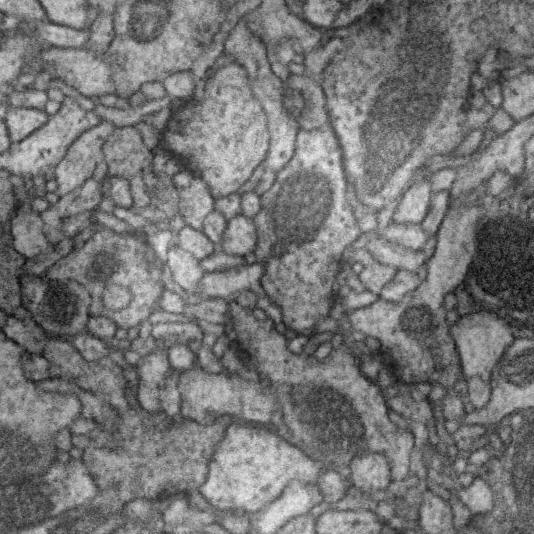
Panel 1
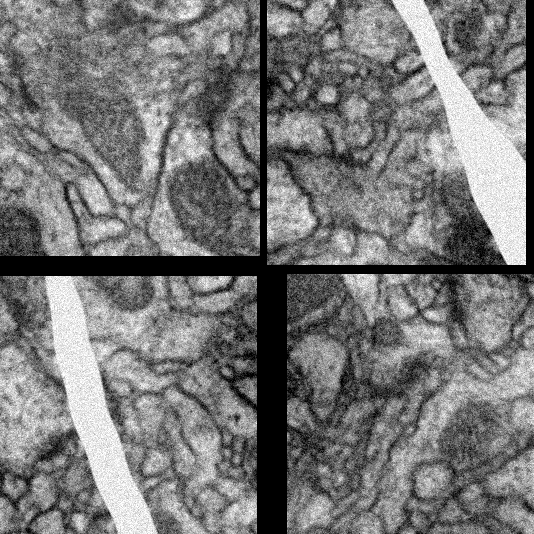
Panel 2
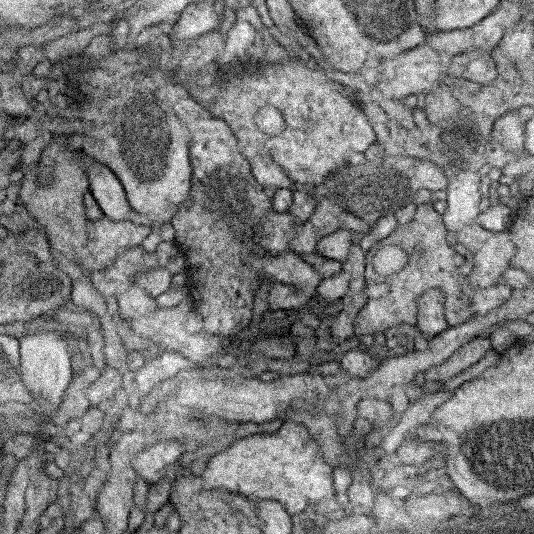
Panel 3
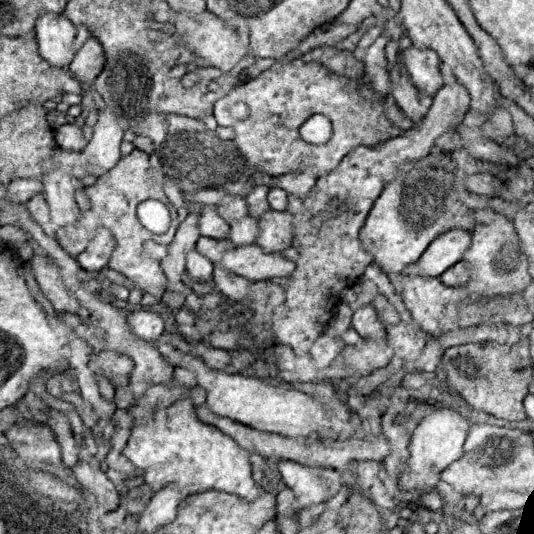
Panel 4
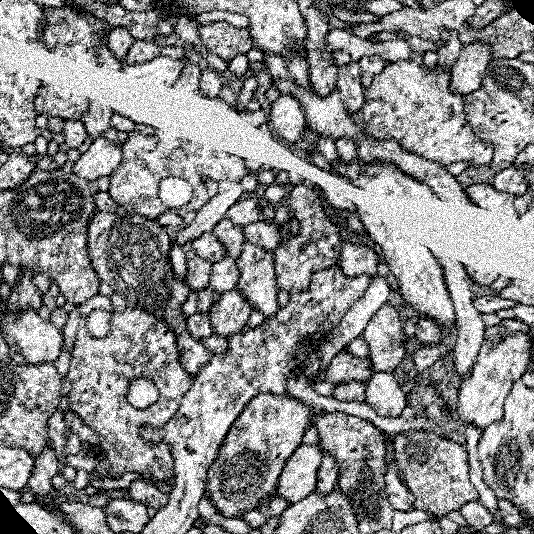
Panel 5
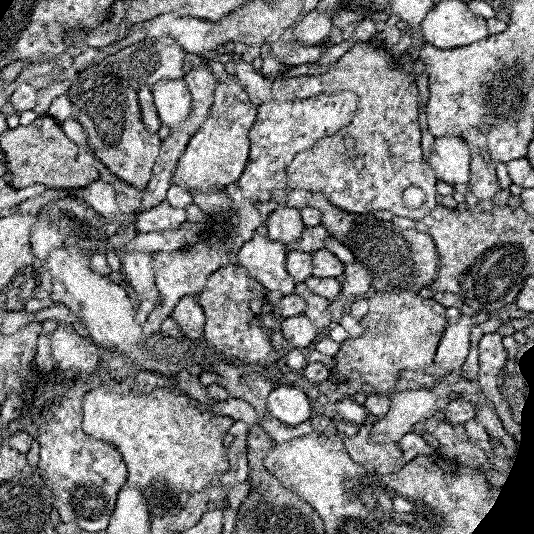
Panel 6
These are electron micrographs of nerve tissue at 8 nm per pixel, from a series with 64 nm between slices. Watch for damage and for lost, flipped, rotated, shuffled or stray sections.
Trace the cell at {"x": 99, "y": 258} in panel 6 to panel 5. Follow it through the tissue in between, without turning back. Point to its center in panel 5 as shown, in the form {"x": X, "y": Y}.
{"x": 428, "y": 330}

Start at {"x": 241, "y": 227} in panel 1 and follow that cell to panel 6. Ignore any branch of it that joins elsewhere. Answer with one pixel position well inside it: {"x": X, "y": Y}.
{"x": 284, "y": 224}

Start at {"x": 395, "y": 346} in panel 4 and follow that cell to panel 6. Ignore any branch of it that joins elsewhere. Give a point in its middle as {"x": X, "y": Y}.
{"x": 100, "y": 197}

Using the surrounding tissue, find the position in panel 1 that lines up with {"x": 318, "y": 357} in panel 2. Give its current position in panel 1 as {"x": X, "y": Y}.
{"x": 486, "y": 344}

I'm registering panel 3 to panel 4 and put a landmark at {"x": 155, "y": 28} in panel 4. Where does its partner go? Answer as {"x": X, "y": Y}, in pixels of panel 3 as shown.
{"x": 456, "y": 84}

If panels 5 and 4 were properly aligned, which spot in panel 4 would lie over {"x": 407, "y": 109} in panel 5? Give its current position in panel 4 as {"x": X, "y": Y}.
{"x": 174, "y": 442}

